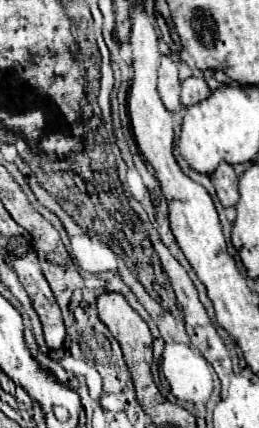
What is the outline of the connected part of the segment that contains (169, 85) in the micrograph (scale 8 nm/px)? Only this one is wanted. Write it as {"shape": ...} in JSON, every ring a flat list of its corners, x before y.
{"shape":[[160,57,158,67,158,93,166,105,166,109,176,111,180,107,180,81,178,81,178,65,168,57]]}

